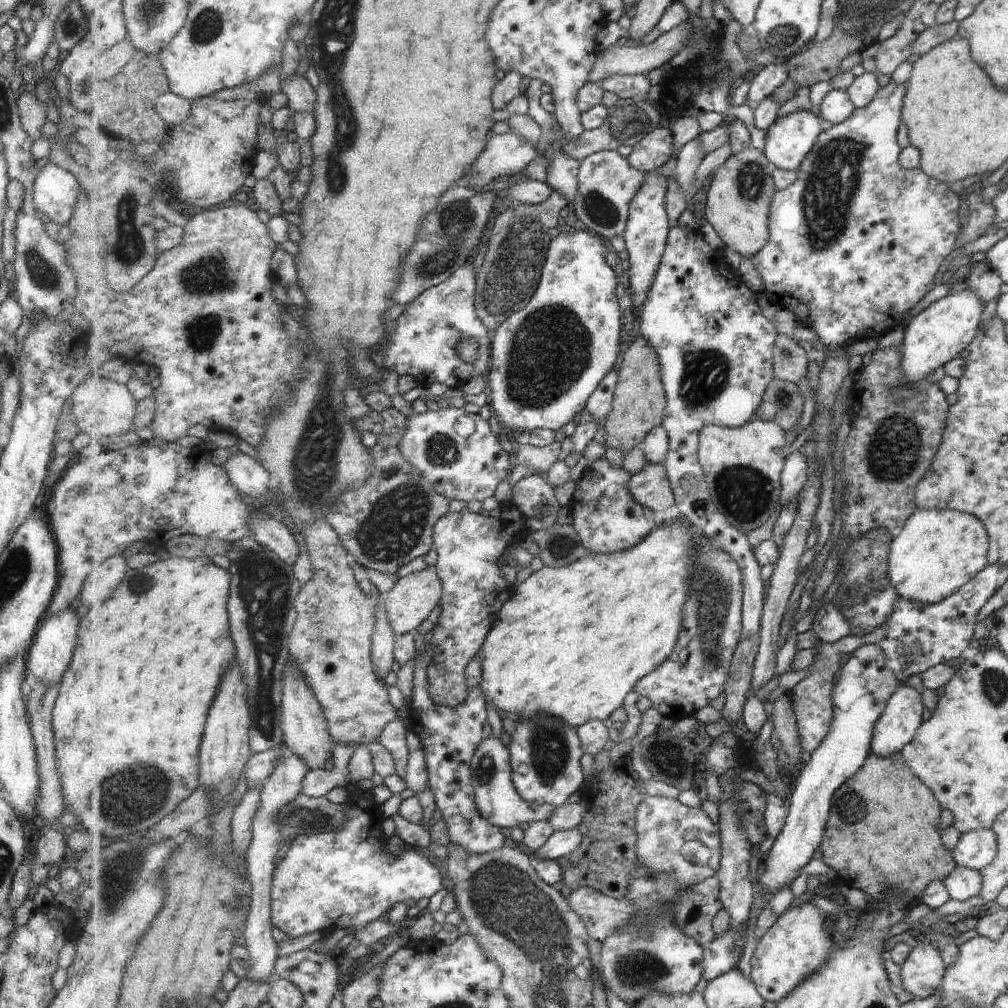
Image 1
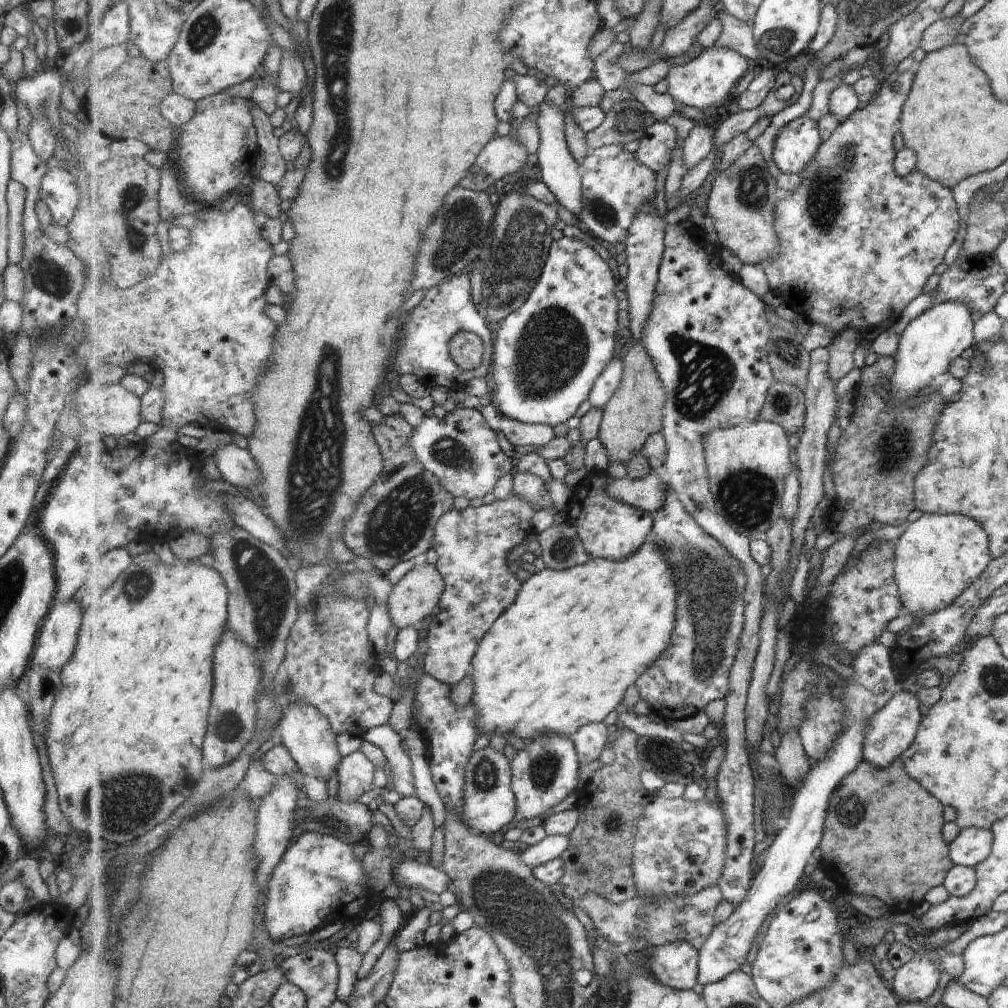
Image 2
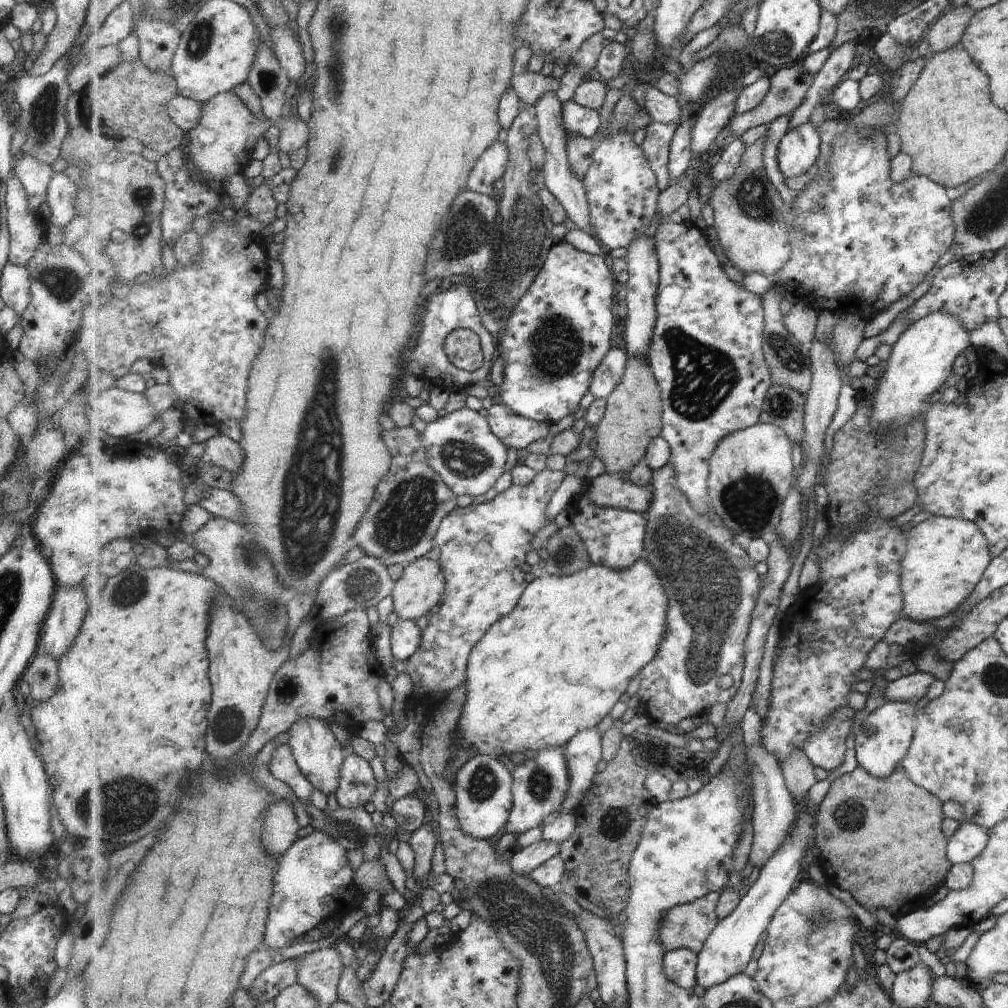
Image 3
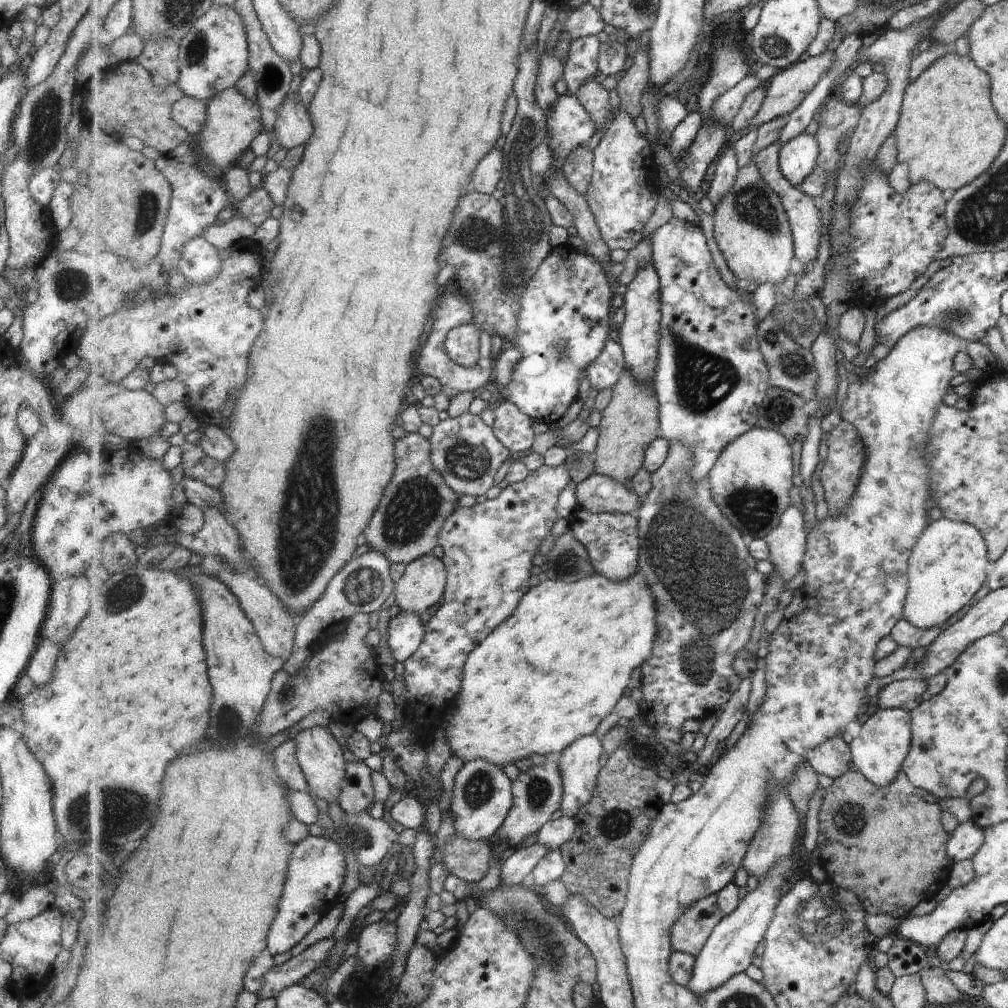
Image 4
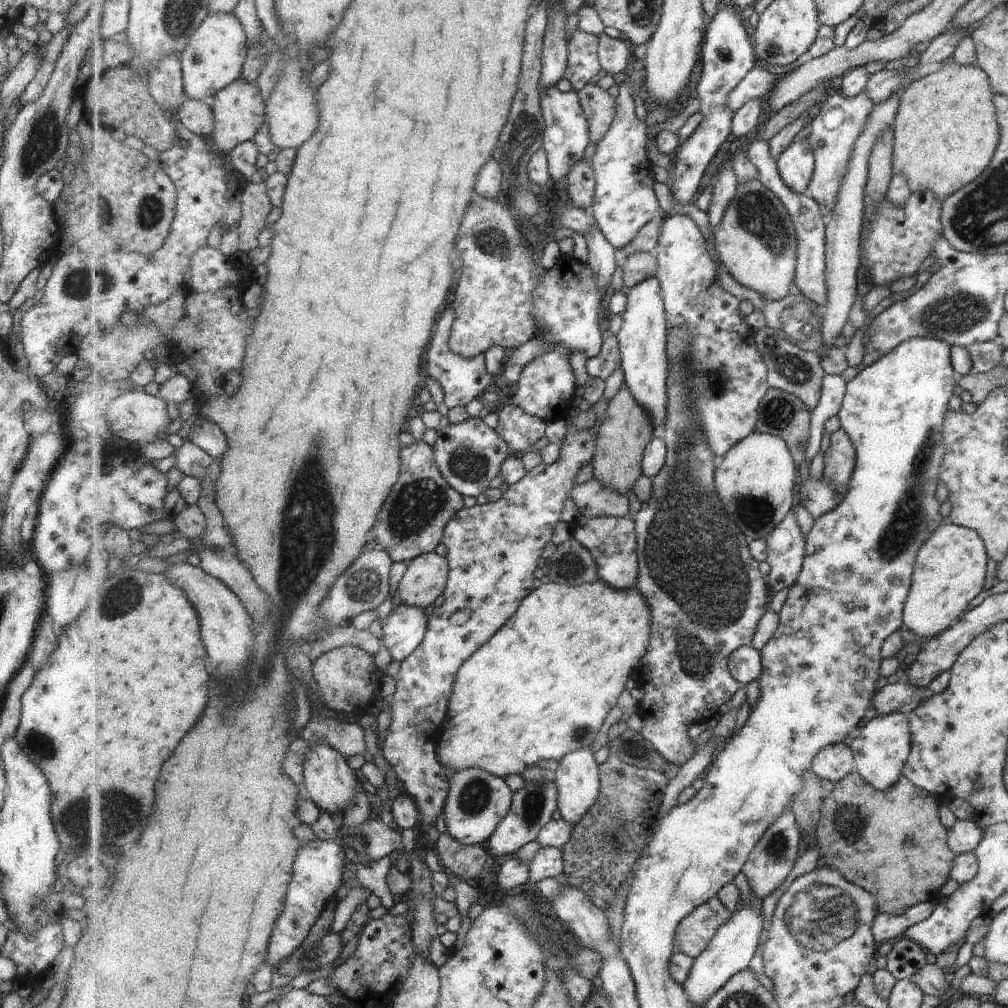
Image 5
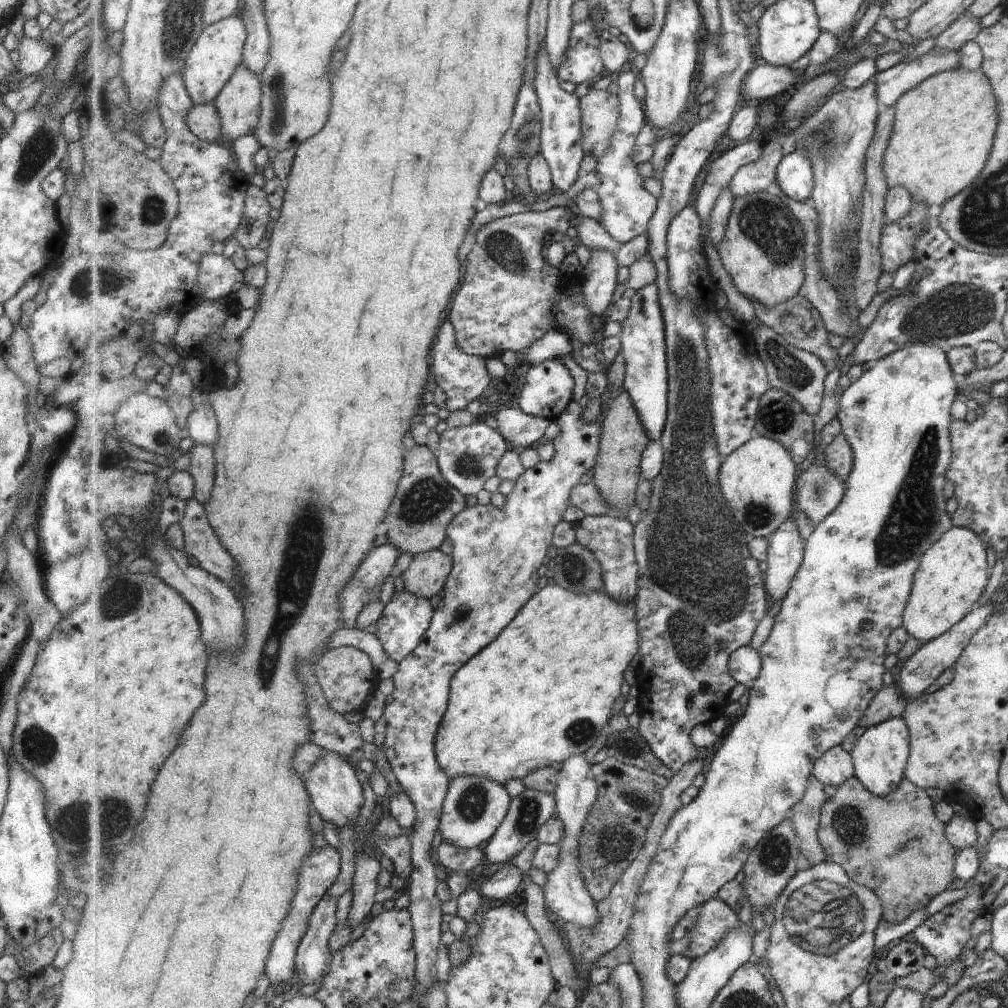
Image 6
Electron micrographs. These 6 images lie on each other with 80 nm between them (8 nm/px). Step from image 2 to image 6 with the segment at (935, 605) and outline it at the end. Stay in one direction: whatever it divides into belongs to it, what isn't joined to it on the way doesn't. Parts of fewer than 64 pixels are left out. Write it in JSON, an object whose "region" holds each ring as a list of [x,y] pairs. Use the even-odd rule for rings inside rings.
{"region":[[[952,527],[925,550],[925,564],[917,572],[913,600],[903,611],[902,628],[917,640],[928,642],[944,634],[973,609],[989,578],[984,544],[969,529]]]}

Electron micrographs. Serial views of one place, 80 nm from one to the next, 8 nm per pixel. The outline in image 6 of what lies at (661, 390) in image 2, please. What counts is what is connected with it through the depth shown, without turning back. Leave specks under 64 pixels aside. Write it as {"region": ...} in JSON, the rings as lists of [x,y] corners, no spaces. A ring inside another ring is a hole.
{"region":[[[623,391],[610,404],[610,409],[602,422],[603,433],[601,436],[600,456],[597,456],[597,466],[595,466],[595,484],[605,500],[613,504],[615,516],[627,518],[631,504],[636,501],[637,488],[642,480],[641,462],[645,450],[651,444],[643,422],[635,409],[635,404],[629,392]]]}

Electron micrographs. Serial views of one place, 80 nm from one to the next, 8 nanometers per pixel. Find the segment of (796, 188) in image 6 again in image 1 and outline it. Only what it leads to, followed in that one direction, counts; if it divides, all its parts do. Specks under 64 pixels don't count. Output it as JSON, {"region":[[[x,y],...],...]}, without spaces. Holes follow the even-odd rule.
{"region":[[[795,110],[767,130],[764,153],[774,166],[797,172],[820,140],[823,126],[819,115],[809,110]]]}

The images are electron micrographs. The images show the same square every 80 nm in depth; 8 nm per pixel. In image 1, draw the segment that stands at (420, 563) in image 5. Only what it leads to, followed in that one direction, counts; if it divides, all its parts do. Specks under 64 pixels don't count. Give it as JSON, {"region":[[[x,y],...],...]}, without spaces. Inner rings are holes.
{"region":[[[435,570],[417,571],[399,579],[385,596],[387,618],[389,618],[389,624],[395,630],[395,634],[403,636],[411,634],[413,630],[417,631],[417,628],[429,618],[433,608],[440,605],[443,596],[444,585]]]}

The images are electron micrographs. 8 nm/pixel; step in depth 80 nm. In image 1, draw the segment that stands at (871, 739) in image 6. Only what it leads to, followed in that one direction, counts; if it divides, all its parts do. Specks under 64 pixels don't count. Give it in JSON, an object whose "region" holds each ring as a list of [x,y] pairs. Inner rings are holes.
{"region":[[[900,685],[877,722],[872,752],[881,757],[900,752],[905,744],[915,739],[925,716],[926,711],[917,690]]]}

